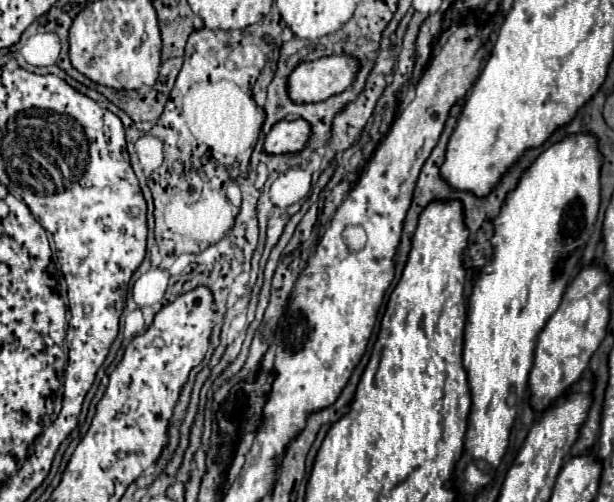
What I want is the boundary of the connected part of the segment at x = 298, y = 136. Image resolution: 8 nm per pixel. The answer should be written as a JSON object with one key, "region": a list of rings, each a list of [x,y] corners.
{"region":[[[298,117],[294,121],[276,123],[266,135],[264,149],[266,153],[300,153],[312,137],[312,127],[306,119]]]}

